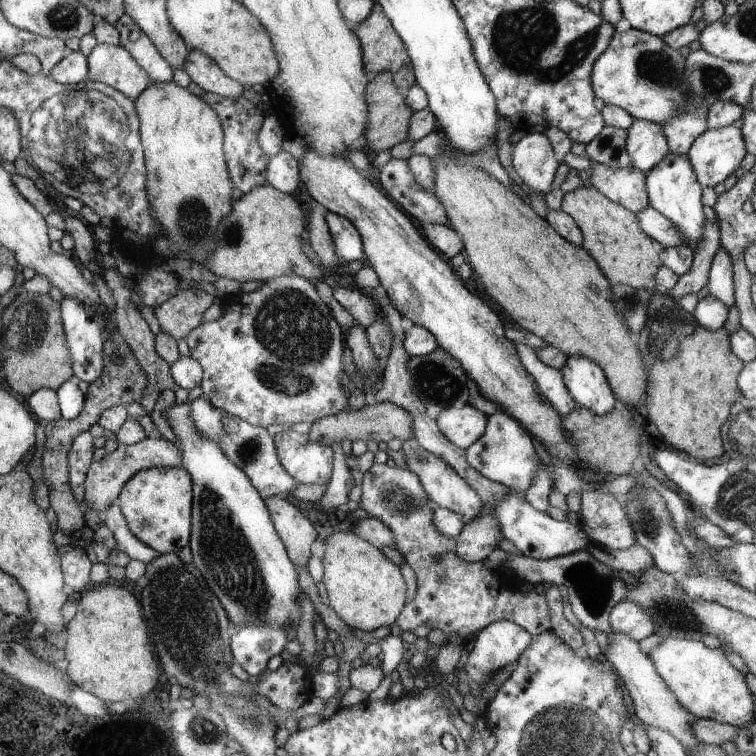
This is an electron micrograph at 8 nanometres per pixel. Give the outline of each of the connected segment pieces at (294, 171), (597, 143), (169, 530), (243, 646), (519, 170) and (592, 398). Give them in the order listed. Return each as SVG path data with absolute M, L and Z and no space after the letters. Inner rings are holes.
M280 151L271 157L267 166L267 184L276 190L292 194L300 184L300 164L288 151Z
M606 126L603 132L586 145L586 154L592 161L615 169L633 168L633 160L627 152L628 131Z
M160 468L141 470L136 473L123 486L123 492L115 499L113 504L122 508L124 518L127 519L131 531L140 539L140 542L147 543L152 550L159 555L175 553L182 550L191 542L191 514L192 514L192 479L191 474L182 468Z
M268 622L240 626L233 630L230 639L232 656L249 676L261 674L267 669L268 660L284 650L288 640L286 634L285 630Z
M528 132L512 144L512 168L534 192L546 195L552 190L560 160L544 133Z
M576 354L574 356L567 356L566 364L560 370L563 373L567 389L571 391L578 406L595 411L600 416L604 416L604 414L608 414L608 412L612 412L615 409L618 399L611 389L610 383L607 381L602 367L598 363Z

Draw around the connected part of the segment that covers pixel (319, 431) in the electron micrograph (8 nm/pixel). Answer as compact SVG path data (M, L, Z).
M368 401L360 410L348 410L340 411L340 414L336 416L327 416L321 418L319 421L313 422L310 432L308 432L308 438L312 442L322 442L324 446L332 446L334 442L338 440L344 440L344 438L350 438L351 442L354 440L363 440L365 443L370 440L376 440L376 442L388 442L393 438L400 439L402 442L408 442L415 438L415 427L412 423L415 419L408 410L404 410L403 407L398 406L393 402L372 402Z

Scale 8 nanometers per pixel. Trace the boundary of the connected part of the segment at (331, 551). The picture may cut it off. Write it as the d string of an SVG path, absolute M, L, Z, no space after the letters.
M352 531L334 532L324 544L322 581L334 612L357 631L373 633L380 627L390 627L403 612L406 602L406 584L398 565L394 566L379 547Z

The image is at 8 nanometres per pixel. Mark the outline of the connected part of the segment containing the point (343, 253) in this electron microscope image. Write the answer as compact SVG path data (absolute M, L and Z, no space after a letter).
M328 211L324 220L332 235L334 246L336 246L336 254L340 254L340 258L346 262L364 260L366 251L363 249L363 239L351 219Z

